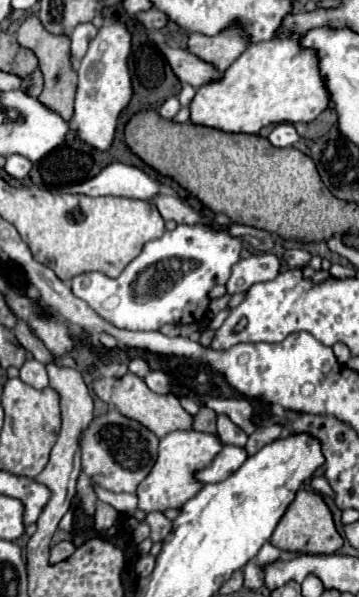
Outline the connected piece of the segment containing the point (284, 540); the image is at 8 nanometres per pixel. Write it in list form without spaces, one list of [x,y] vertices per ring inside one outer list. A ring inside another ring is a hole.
[[[301,489],[295,497],[295,501],[289,505],[289,509],[285,511],[285,515],[281,517],[271,543],[283,551],[291,551],[291,553],[337,553],[343,545],[343,537],[339,535],[333,515],[329,511],[329,507],[325,505],[323,497],[319,493],[313,491],[305,491]]]

